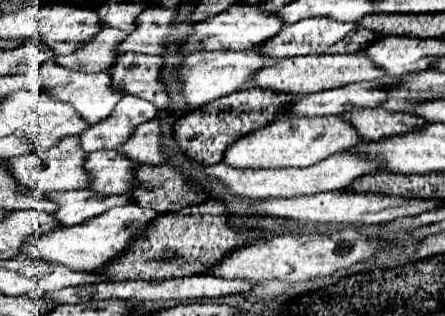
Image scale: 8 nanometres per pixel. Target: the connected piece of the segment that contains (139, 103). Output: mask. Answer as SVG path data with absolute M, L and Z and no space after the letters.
M125 95L109 121L101 121L89 127L81 135L81 147L85 151L99 151L99 149L119 149L131 135L133 129L141 123L159 117L159 109L139 97Z

